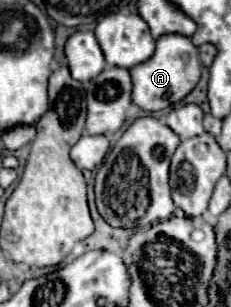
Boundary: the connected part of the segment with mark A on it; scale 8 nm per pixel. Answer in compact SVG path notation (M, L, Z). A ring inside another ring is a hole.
M161 36L155 54L145 62L131 68L133 102L143 110L163 110L181 102L201 78L201 60L197 48L187 36Z

